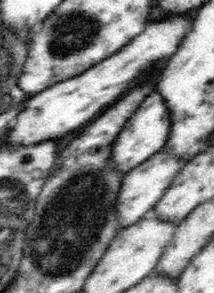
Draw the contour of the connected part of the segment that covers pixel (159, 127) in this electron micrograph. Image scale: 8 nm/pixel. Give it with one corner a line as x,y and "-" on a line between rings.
157,89
153,90
139,104
137,111
128,119
127,124
117,135
113,149
111,149
111,162
117,170
125,175
131,168
147,161
156,151
163,149
171,131
171,116
169,108

